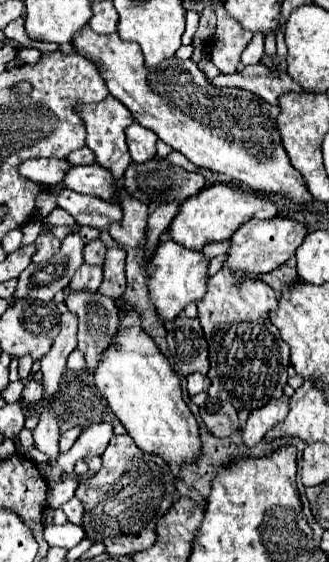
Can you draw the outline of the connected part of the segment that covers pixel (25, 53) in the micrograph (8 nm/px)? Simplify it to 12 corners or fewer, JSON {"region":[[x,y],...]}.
{"region":[[17,47],[17,59],[23,63],[39,61],[41,51],[35,47]]}

